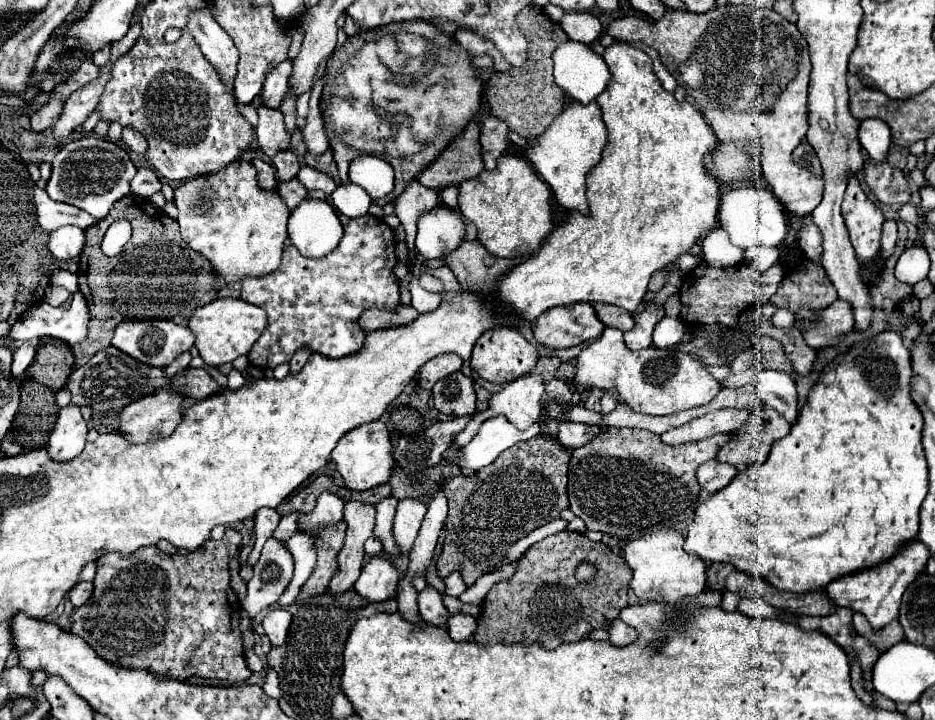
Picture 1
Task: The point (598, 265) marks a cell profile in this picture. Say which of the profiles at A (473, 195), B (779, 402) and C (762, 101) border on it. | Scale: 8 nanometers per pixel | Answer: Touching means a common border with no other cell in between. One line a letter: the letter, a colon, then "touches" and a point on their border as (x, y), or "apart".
A: touches (540, 243)
B: apart
C: touches (706, 122)

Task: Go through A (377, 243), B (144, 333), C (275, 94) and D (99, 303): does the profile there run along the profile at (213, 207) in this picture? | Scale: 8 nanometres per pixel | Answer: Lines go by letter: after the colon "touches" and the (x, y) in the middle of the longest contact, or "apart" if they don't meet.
A: touches (269, 272)
B: apart
C: apart
D: touches (202, 256)

